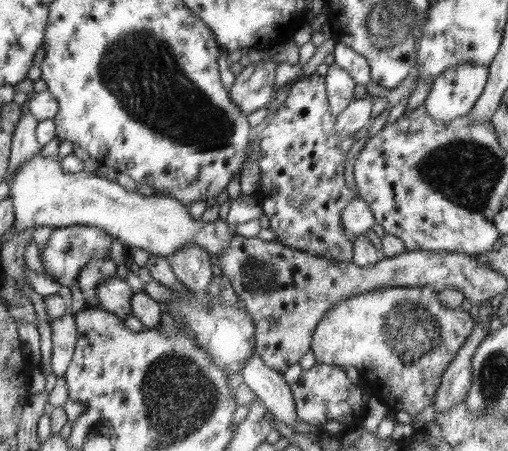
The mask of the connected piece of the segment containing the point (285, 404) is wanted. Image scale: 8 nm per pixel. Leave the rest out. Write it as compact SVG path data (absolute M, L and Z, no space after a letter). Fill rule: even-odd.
M257 350L241 371L247 387L257 395L277 422L291 428L299 423L290 385L285 382L283 374L264 364Z

